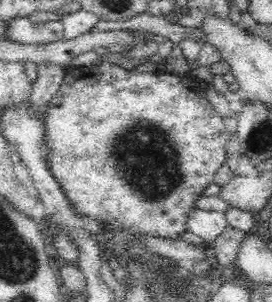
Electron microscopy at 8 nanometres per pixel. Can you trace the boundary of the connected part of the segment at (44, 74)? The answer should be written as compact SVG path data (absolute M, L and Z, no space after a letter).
M48 64L38 67L38 78L35 83L31 84L31 92L28 96L28 104L30 104L30 116L34 116L36 120L40 120L42 125L45 123L45 113L48 109L50 100L62 85L62 77L65 76L62 68Z

